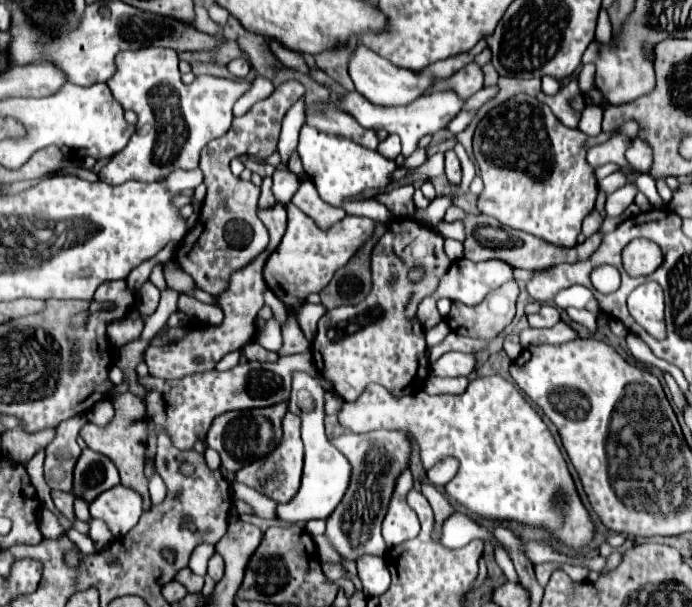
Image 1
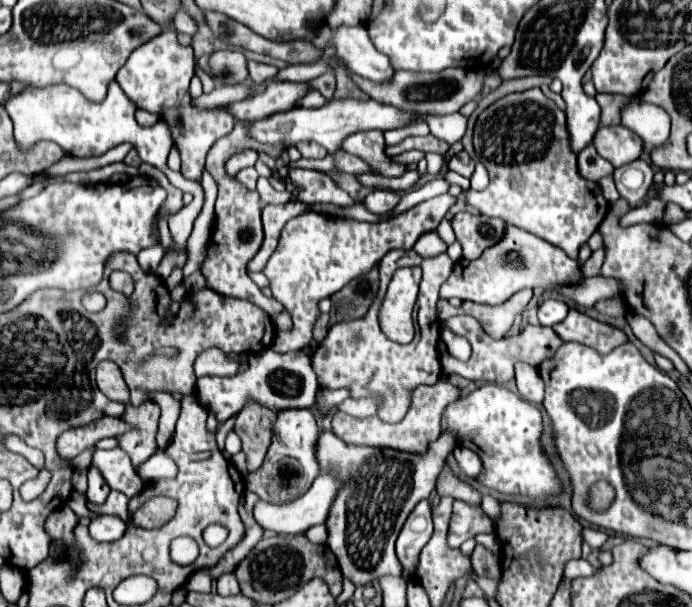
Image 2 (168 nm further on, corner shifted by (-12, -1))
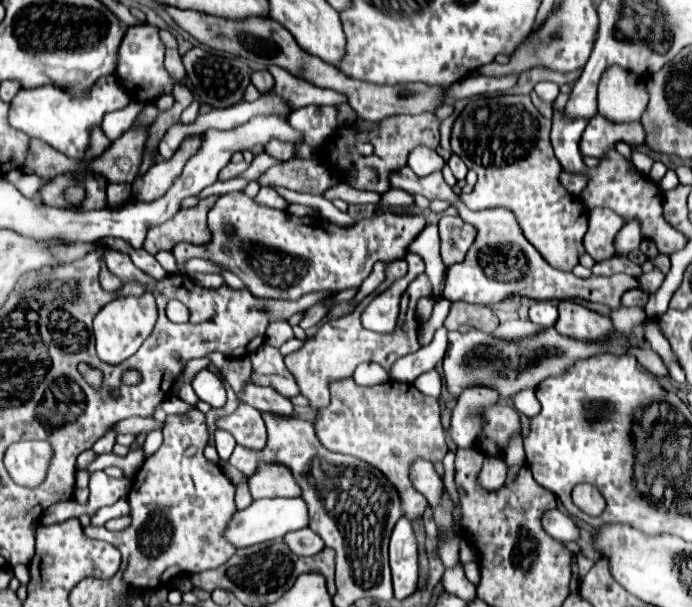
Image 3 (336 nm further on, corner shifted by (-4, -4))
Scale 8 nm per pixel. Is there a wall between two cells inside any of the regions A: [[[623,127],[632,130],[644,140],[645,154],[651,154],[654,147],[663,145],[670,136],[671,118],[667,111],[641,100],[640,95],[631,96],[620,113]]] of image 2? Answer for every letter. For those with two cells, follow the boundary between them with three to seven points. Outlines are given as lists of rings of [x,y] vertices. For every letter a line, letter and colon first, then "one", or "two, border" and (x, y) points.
A: one

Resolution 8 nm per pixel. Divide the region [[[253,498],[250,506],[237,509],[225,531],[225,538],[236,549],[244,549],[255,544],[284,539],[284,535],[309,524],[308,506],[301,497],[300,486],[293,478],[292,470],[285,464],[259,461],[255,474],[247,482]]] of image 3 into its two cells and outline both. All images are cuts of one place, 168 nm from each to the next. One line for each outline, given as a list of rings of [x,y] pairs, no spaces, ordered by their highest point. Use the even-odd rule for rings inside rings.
[[[259,461],[255,474],[247,482],[253,500],[301,497],[300,486],[285,464]]]
[[[278,497],[272,499],[253,500],[250,506],[237,509],[232,521],[225,531],[225,538],[236,549],[244,549],[255,544],[268,543],[284,539],[284,535],[300,528],[307,528],[309,524],[308,506],[302,497]]]

